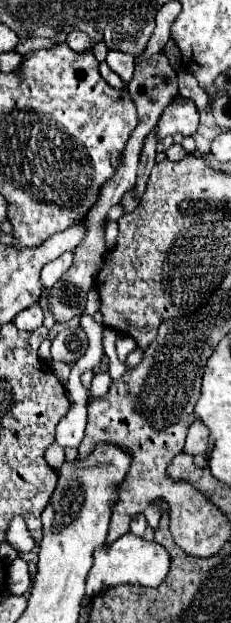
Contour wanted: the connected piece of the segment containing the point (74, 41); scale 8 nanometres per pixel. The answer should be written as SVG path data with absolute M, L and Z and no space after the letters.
M72 31L68 37L66 37L66 45L74 51L88 51L92 49L92 43L88 39L88 35L84 31Z

